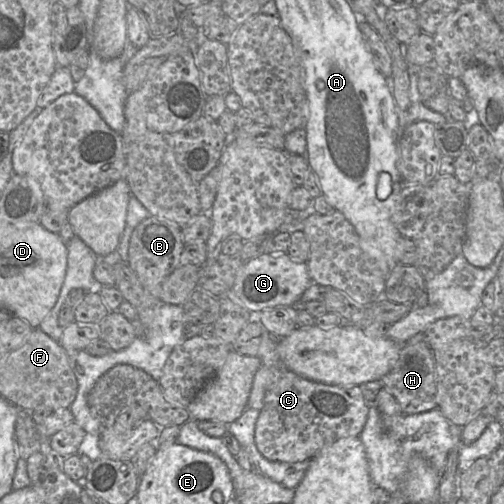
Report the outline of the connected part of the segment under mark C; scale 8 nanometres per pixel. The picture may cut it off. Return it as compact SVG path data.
M264 337L258 358L268 370L264 405L255 424L254 442L267 460L295 463L311 460L324 447L347 437L359 437L367 422L369 408L358 386L322 384L290 371L278 354L278 340Z

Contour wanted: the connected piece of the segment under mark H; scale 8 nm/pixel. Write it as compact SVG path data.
M424 333L417 334L401 345L399 359L381 383L395 398L405 415L419 414L437 408L434 351L424 340Z

